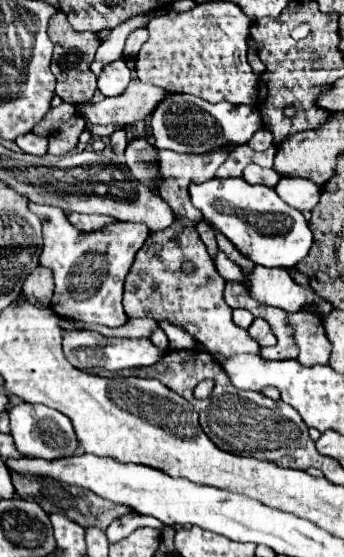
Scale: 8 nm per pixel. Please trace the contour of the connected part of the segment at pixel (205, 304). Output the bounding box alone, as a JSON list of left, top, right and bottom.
[123,148,259,356]

